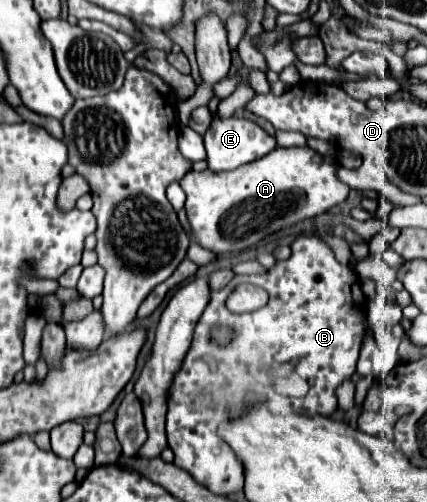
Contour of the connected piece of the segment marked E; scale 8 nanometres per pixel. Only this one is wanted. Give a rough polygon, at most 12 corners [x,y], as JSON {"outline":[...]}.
{"outline":[[242,117],[204,135],[208,169],[230,171],[268,155],[276,139]]}

